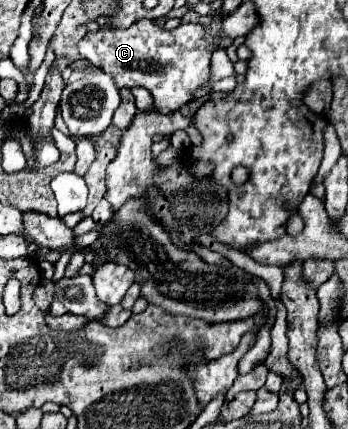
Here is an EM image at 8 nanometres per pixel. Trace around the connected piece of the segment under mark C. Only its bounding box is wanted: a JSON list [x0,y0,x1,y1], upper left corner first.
[77,20,219,114]

